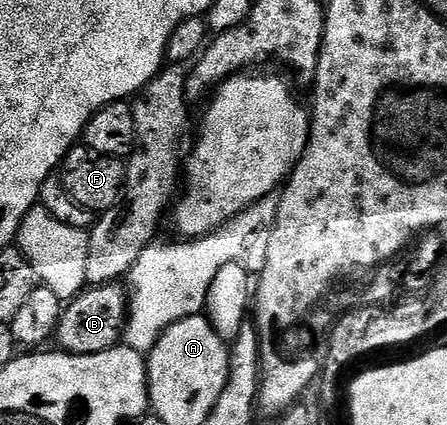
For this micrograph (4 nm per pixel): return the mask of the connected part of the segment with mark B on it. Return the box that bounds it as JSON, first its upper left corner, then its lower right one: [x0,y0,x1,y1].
[55,282,129,354]

